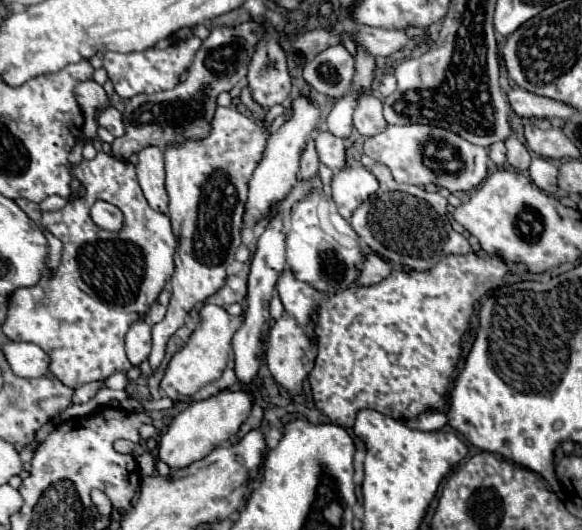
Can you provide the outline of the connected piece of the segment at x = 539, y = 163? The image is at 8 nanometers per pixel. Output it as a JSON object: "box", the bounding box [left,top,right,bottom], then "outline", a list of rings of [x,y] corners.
{"box":[528,155,558,195],"outline":[[[532,155],[532,163],[530,163],[528,173],[530,173],[532,181],[544,193],[550,193],[550,195],[558,193],[558,167],[552,161],[538,157],[538,155]]]}

